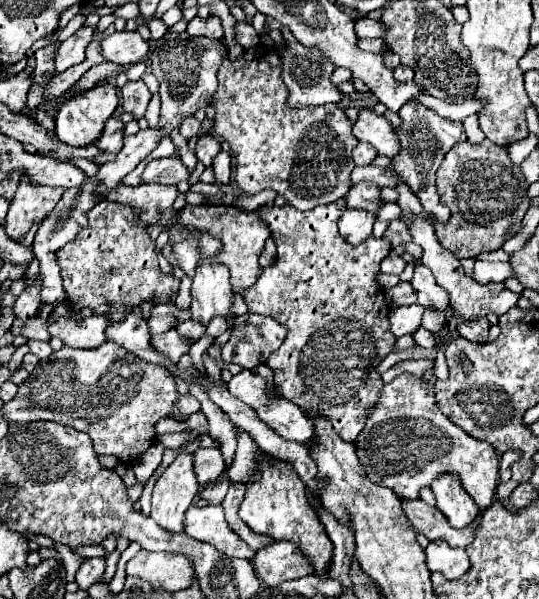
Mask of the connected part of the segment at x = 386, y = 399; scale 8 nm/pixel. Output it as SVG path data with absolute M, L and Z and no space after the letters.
M400 374L384 386L378 408L370 412L362 436L356 440L356 454L370 480L390 488L398 498L418 498L422 486L448 472L462 480L464 490L480 510L492 506L498 486L500 462L494 448L474 440L446 416L434 400L434 386L412 374Z

